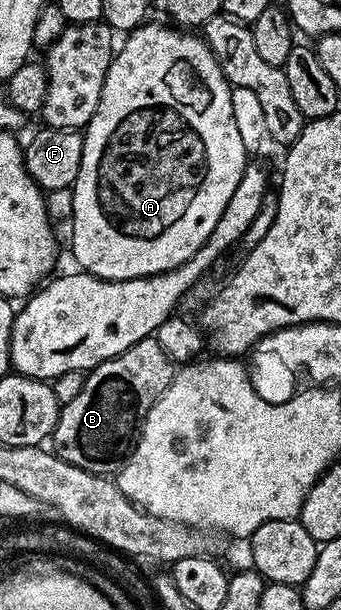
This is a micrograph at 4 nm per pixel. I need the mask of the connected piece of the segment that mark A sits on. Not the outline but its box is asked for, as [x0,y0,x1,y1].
[68,20,248,280]

